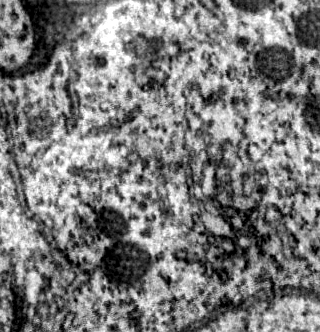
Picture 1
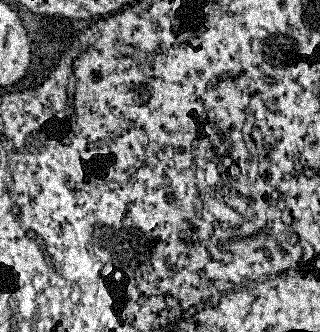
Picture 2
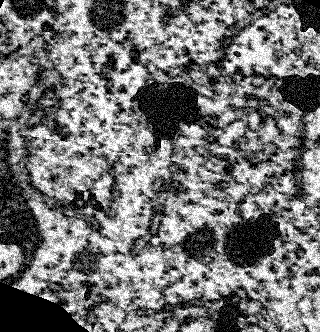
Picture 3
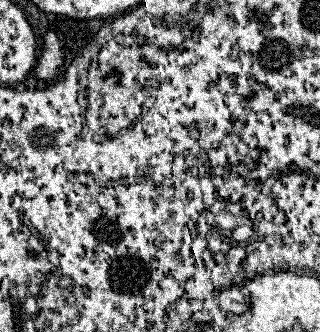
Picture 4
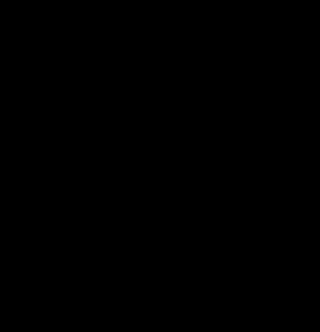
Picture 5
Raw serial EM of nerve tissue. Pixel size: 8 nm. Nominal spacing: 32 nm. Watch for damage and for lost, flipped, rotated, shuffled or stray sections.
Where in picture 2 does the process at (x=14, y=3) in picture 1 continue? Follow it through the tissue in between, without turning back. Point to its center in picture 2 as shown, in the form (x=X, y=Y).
(x=0, y=43)

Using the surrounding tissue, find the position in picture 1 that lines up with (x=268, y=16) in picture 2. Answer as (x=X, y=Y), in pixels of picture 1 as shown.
(x=264, y=31)

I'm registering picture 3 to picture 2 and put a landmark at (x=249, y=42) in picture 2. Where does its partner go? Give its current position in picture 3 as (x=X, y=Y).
(x=85, y=38)

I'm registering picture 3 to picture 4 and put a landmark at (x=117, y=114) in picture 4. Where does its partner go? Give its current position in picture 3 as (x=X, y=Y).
(x=96, y=184)

